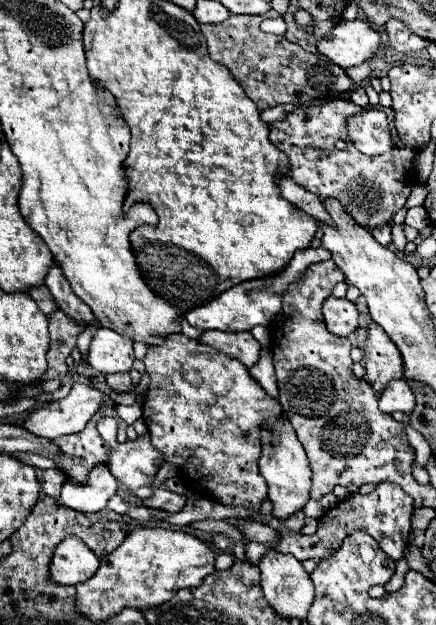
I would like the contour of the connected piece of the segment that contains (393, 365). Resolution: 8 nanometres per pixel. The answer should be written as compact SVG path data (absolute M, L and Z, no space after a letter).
M376 323L368 327L368 339L364 347L364 369L364 379L372 385L376 393L382 393L388 381L400 379L400 353L396 353L396 345L388 341L388 335Z

